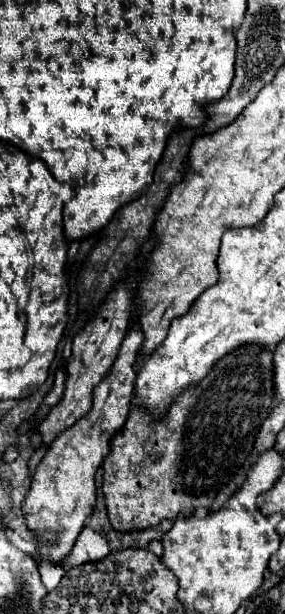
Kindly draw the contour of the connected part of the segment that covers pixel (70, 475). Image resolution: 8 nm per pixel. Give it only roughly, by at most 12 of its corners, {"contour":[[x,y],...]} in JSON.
{"contour":[[132,323],[92,409],[52,441],[24,501],[62,563],[96,505],[94,473],[134,397]]}

